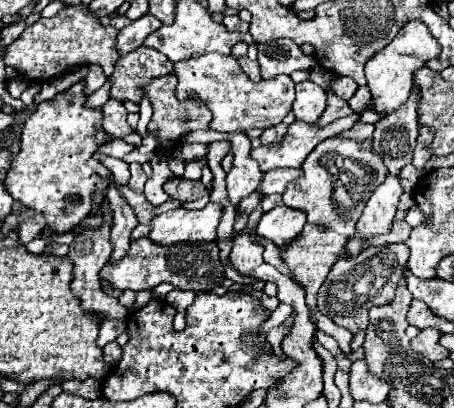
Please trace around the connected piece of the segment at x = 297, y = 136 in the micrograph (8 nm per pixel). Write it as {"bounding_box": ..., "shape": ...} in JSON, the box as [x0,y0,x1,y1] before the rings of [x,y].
{"bounding_box":[251,112,361,172],"shape":[[[353,112],[351,116],[339,118],[337,122],[331,122],[323,128],[319,128],[317,124],[295,120],[283,138],[283,144],[253,148],[251,156],[259,162],[261,172],[269,172],[273,168],[301,168],[301,162],[319,142],[353,128],[359,122],[359,116],[361,112]]]}

